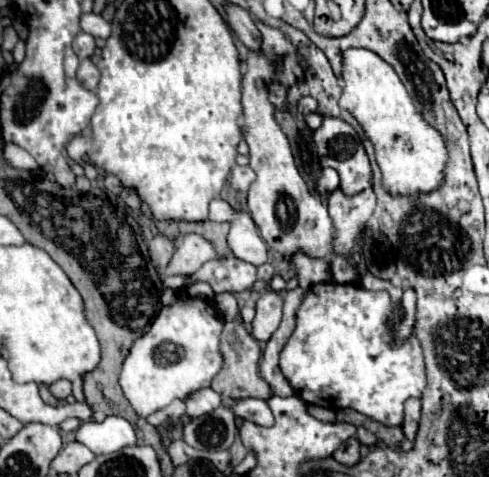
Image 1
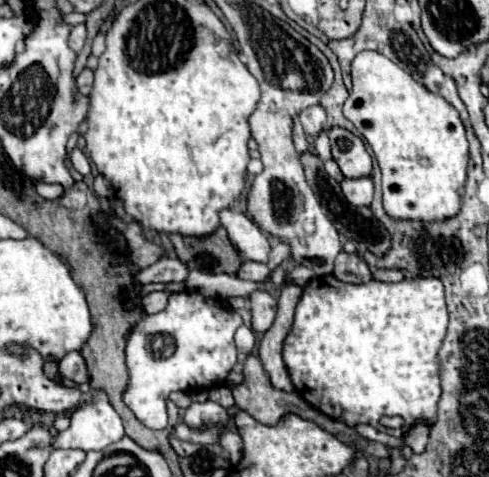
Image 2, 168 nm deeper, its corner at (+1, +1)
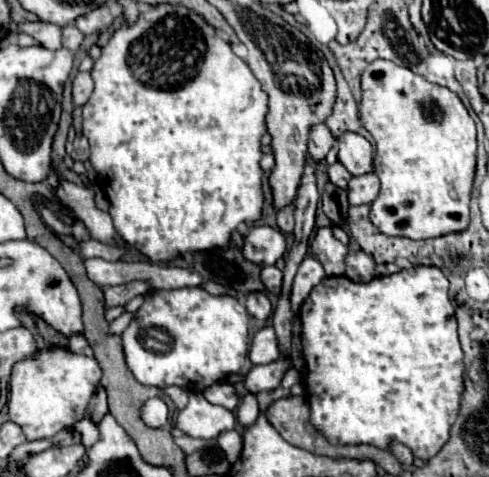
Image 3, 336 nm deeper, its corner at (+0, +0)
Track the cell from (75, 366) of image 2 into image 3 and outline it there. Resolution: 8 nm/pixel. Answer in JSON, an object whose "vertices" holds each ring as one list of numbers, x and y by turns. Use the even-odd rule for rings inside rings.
{"vertices":[[72,334,68,348,70,348,72,352,76,352,76,354,88,354,88,356,92,356,92,348,90,348,90,344,86,342,84,334]]}

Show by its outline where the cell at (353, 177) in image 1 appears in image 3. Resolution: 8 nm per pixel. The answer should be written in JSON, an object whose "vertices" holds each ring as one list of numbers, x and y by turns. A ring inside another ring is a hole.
{"vertices":[[344,132,338,138,338,144,338,160,346,166,352,176,372,172,372,144,364,136,356,132]]}

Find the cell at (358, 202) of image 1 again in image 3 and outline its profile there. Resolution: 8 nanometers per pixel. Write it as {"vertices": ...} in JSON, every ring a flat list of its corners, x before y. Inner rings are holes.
{"vertices":[[374,172,354,176,348,184,348,200,352,206,358,204,370,204,380,192,380,180]]}

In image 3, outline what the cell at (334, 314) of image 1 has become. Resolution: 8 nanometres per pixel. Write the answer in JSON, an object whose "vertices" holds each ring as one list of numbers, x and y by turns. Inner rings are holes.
{"vertices":[[414,266,410,270,400,270,390,276,376,276,372,282,356,284,346,276,328,276,318,282,310,296,304,300,300,310,302,320,302,352,308,366,308,378,304,378,306,400,310,404,310,422,316,430,320,430,332,446,348,446,348,444,370,444,380,450,390,450,392,442,400,442,412,450,412,454,420,460,434,458,440,448,446,444,450,436,450,426,456,422,460,412,460,398,464,392,464,354,460,348,458,332,456,332,456,316,454,306,448,298,448,280,436,266]]}

